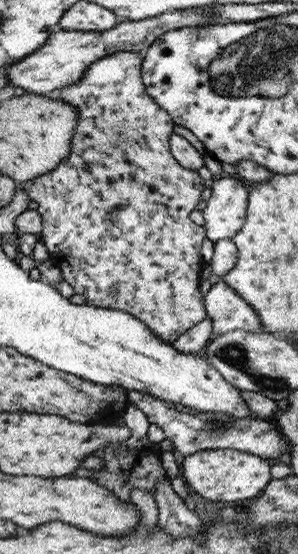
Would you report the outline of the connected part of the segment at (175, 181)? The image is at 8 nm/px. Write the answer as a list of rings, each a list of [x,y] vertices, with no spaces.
[[[121,50],[113,55],[105,56],[104,59],[93,63],[81,76],[81,79],[58,89],[53,95],[56,96],[56,99],[62,99],[68,104],[73,104],[78,109],[78,120],[74,129],[75,133],[71,138],[69,155],[65,156],[53,171],[34,179],[33,184],[26,192],[30,200],[38,204],[37,211],[41,213],[41,219],[44,221],[44,231],[38,236],[50,254],[49,261],[62,272],[63,280],[66,280],[74,288],[74,293],[86,298],[86,305],[128,312],[144,321],[162,340],[173,344],[175,340],[197,326],[208,315],[206,308],[204,308],[204,298],[202,298],[200,288],[198,288],[200,272],[204,268],[200,248],[202,248],[204,238],[208,235],[206,234],[208,230],[204,230],[205,225],[198,226],[190,220],[190,212],[200,202],[200,194],[204,190],[204,180],[198,176],[198,171],[194,169],[186,170],[186,167],[173,156],[169,144],[170,134],[174,132],[172,130],[174,128],[173,118],[170,118],[169,113],[145,91],[144,57],[142,53]]]

